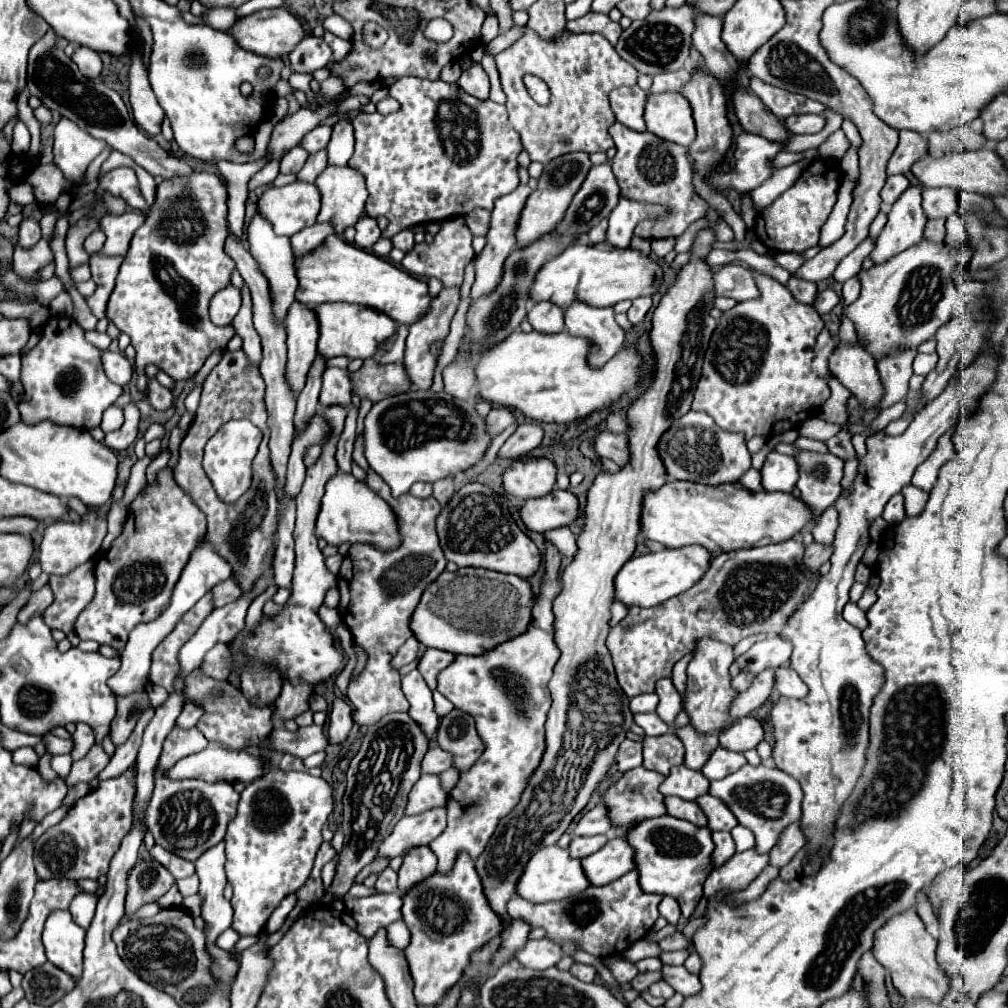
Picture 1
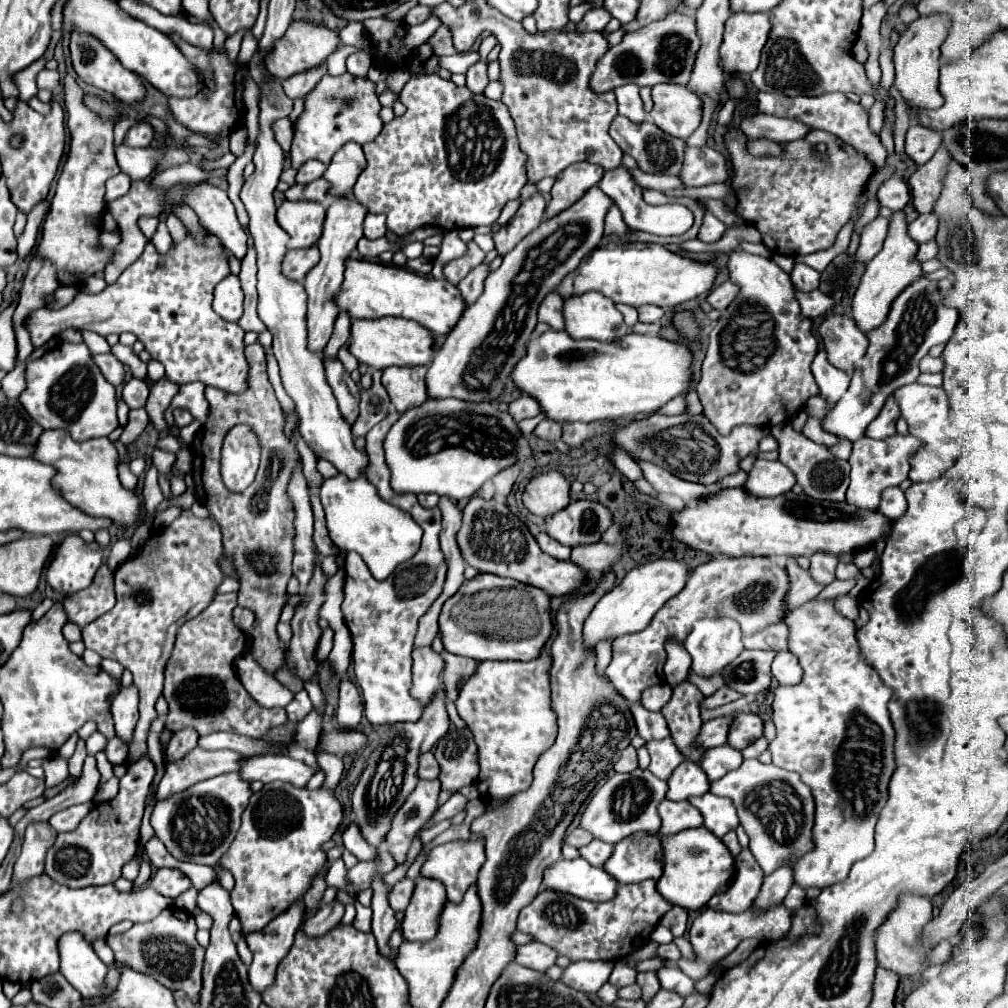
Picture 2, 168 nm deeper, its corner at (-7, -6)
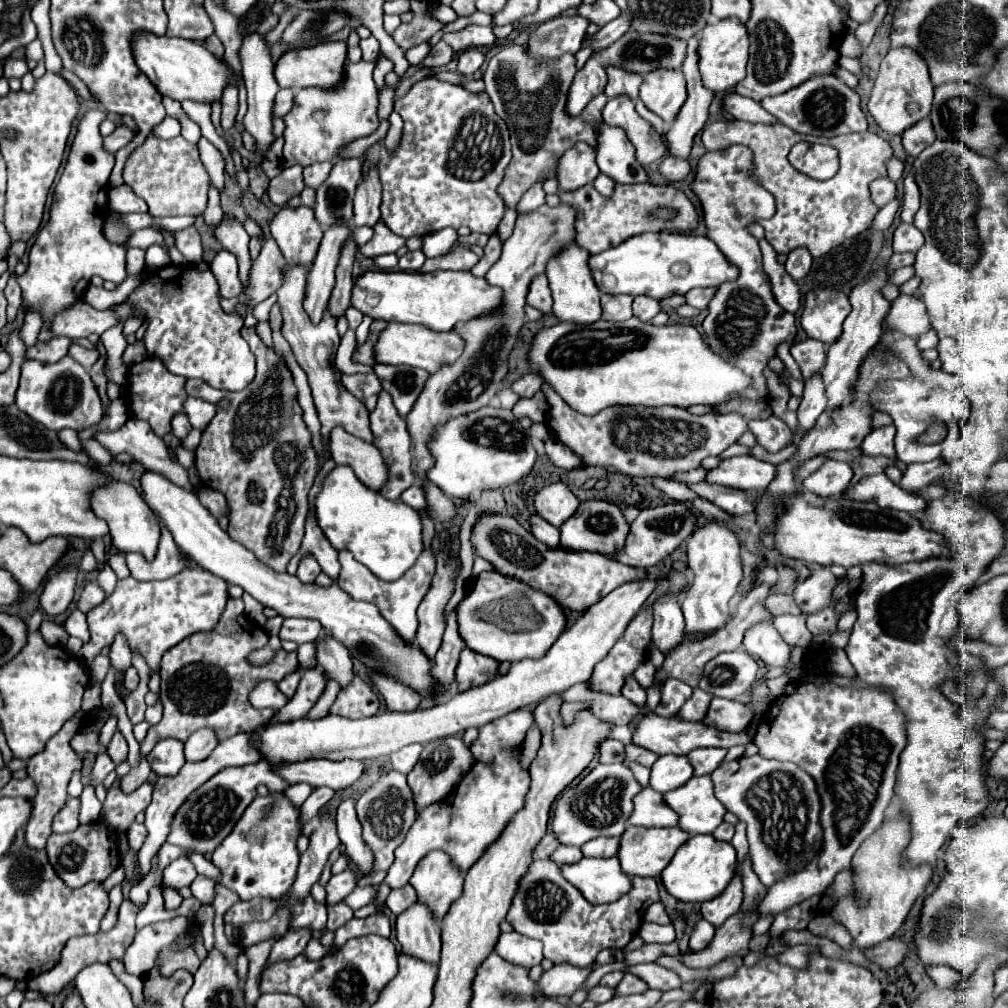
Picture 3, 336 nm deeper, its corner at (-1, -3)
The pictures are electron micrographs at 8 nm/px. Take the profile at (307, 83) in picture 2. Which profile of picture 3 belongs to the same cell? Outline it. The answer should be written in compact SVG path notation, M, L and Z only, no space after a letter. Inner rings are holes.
M282 88L276 96L276 106L274 106L274 116L286 116L294 104L294 90L292 88Z

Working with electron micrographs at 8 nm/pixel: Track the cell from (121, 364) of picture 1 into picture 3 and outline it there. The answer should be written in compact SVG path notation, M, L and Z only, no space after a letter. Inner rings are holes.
M72 344L70 350L68 350L68 354L74 356L74 360L80 362L86 370L90 370L96 364L96 360L98 360L98 350L96 348L82 348L82 346Z

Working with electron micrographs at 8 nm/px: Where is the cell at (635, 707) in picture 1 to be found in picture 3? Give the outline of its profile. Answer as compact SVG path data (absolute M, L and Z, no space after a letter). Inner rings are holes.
M646 660L646 662L638 668L638 672L634 672L634 678L638 680L638 684L642 684L644 690L648 690L648 688L654 684L654 672L656 672L656 668L652 666L650 660Z

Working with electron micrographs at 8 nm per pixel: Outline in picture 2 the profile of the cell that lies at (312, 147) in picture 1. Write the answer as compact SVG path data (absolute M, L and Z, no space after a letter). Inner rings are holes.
M350 73L332 77L324 75L320 83L304 97L304 111L294 125L292 141L292 167L300 169L306 161L316 159L330 165L334 153L342 149L348 141L366 145L376 139L384 127L380 119L380 101L376 93L376 83L368 77L354 77Z

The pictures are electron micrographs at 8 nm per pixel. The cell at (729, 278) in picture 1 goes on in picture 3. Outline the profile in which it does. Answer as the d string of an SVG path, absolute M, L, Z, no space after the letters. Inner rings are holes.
M694 288L686 294L686 302L698 310L704 310L708 306L708 302L714 298L716 288Z

